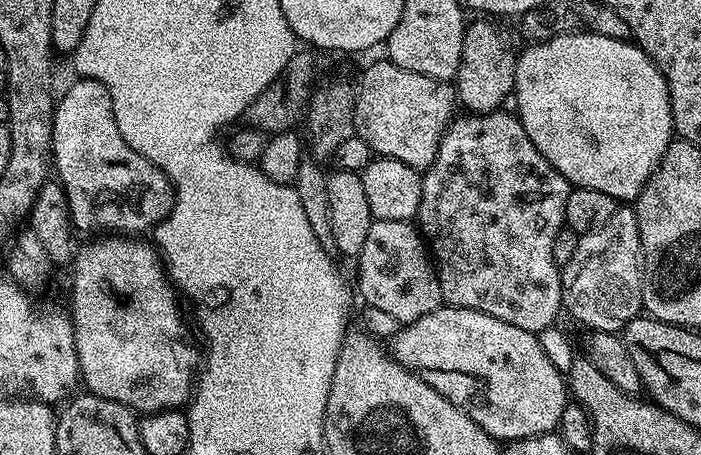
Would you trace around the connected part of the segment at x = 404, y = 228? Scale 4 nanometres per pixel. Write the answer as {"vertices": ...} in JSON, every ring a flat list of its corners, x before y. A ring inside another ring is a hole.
{"vertices":[[373,220,358,263,360,292,365,300,363,303,390,314,390,318,394,318,400,325,414,322,441,307,440,278,430,249,415,223,406,220]]}

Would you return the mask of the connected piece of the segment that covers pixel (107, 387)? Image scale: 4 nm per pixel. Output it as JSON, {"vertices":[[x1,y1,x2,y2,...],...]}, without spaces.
{"vertices":[[108,238,102,244,94,244,77,251,74,256,76,265,72,268,72,308,70,315,74,326,76,338,76,353,80,362,80,375,82,384,91,395,101,396,116,400,119,404,124,404,137,414,151,414,165,410,176,410,189,403,194,392,194,377,198,372,198,365,201,363,201,353,196,353,196,348,192,345,192,340,188,337,188,328,184,325,184,320,180,317,180,308,176,305,178,293,171,280,168,279,164,261,157,249,151,243,138,244,133,239]]}

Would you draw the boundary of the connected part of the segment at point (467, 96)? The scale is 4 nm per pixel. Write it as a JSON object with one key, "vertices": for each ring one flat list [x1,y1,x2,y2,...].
{"vertices":[[476,18,464,29,462,38,462,62,454,81,457,101,464,104,469,113,494,112,504,99,513,95,516,87,517,49,512,49,508,36,499,28,499,23,488,18]]}

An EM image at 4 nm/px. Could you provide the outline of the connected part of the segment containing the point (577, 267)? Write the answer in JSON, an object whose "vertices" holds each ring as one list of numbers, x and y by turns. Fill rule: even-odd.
{"vertices":[[620,206,598,230,580,237,574,258,560,273,562,308,592,332,619,333,642,312,642,257,635,207]]}

